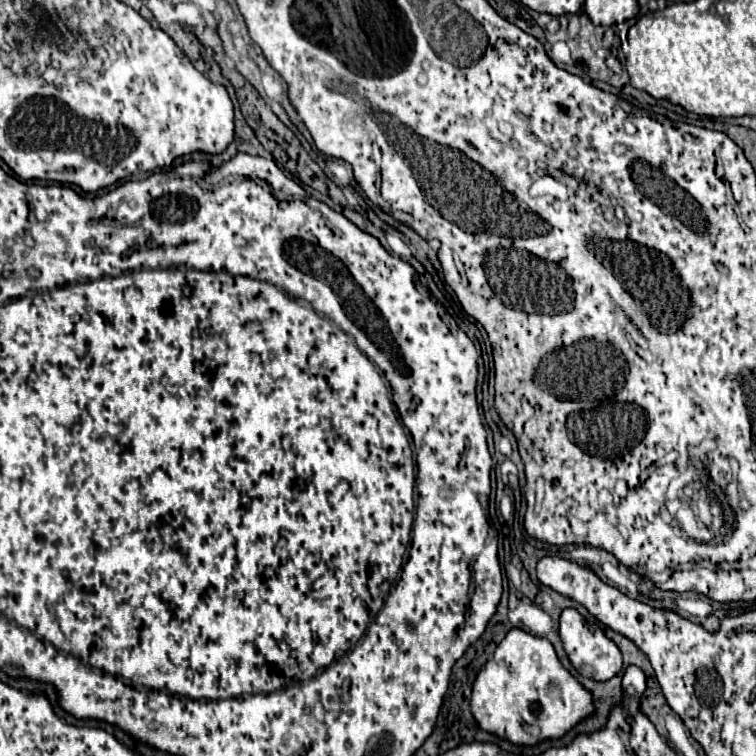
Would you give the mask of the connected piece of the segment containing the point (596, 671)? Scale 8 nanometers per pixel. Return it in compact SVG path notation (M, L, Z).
M564 609L558 625L560 625L558 633L562 639L564 651L580 675L590 677L594 681L608 681L622 669L620 649L602 633L602 629L598 625L588 625L576 609Z

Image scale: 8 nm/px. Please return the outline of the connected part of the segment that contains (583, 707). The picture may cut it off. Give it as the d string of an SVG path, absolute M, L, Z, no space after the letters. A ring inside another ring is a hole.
M516 627L506 633L506 637L500 641L500 645L492 653L492 657L478 671L476 681L472 685L470 707L472 707L474 719L478 721L478 725L484 731L494 733L502 739L508 739L516 745L534 745L544 739L560 739L578 721L592 715L592 711L594 711L590 691L586 691L562 667L552 643L546 637L538 637L538 635L532 635L532 633L528 633L524 629L516 629Z

